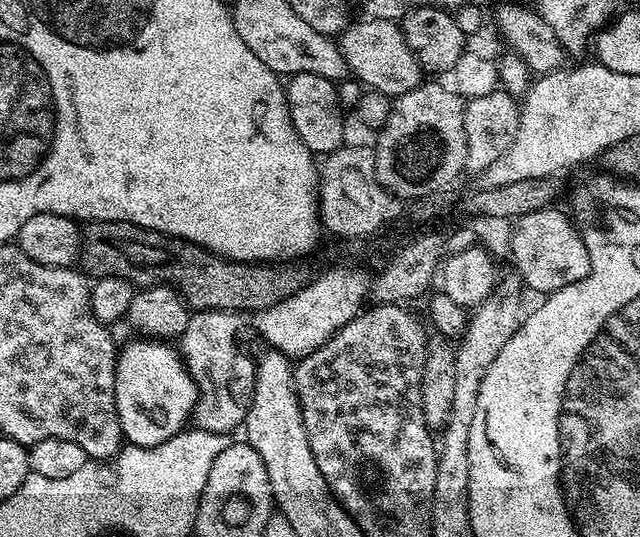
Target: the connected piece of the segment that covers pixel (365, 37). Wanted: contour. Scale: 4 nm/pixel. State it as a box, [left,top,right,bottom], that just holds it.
[339,17,423,97]

